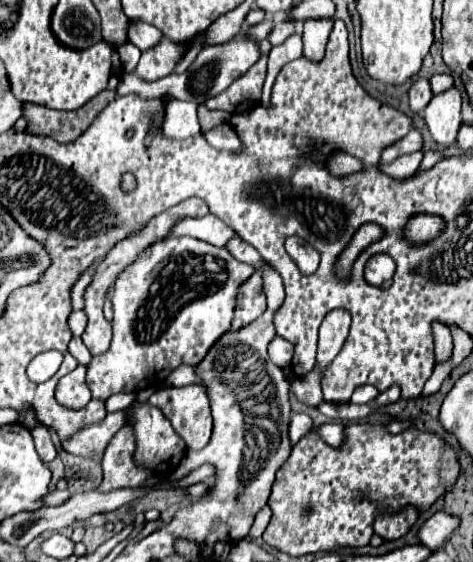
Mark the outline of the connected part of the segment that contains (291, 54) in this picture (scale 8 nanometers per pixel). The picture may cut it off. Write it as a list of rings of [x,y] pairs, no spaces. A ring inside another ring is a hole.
[[[293,35],[289,37],[285,43],[277,45],[271,49],[269,53],[269,63],[267,63],[267,77],[265,77],[265,87],[263,87],[263,105],[269,105],[269,95],[271,95],[271,87],[275,83],[275,75],[281,71],[283,65],[287,65],[289,61],[295,61],[297,57],[303,55],[303,43],[301,43],[301,35]]]

